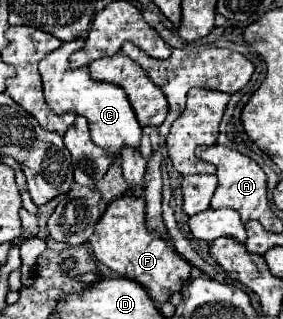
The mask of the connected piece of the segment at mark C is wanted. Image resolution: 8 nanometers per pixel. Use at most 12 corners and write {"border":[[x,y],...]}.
{"border":[[63,43],[39,61],[47,105],[87,117],[111,157],[139,147],[141,125],[123,89],[71,69],[83,47]]}

